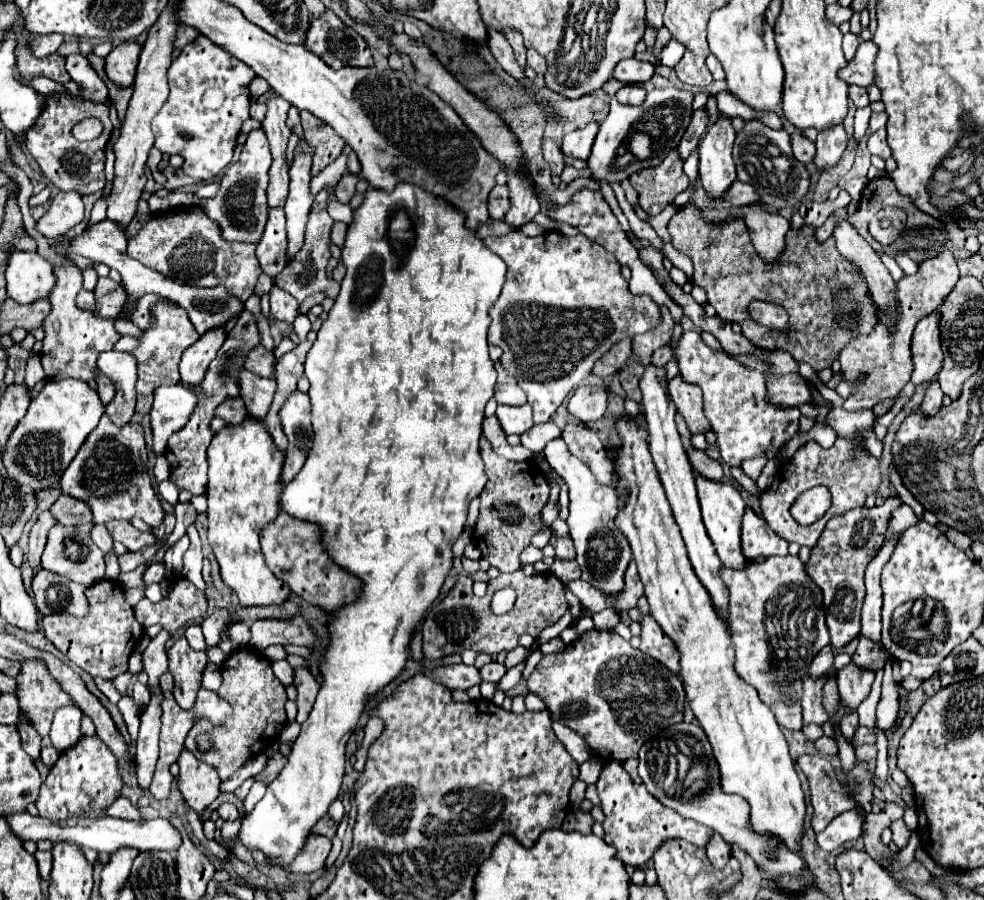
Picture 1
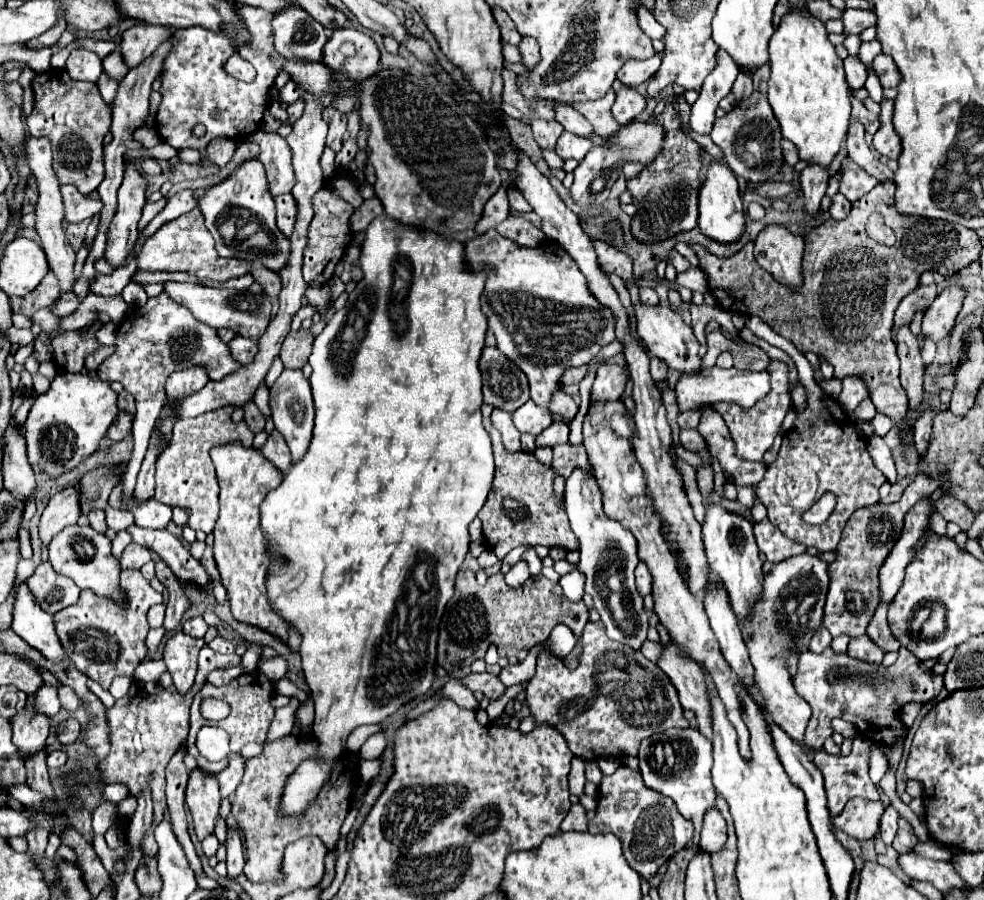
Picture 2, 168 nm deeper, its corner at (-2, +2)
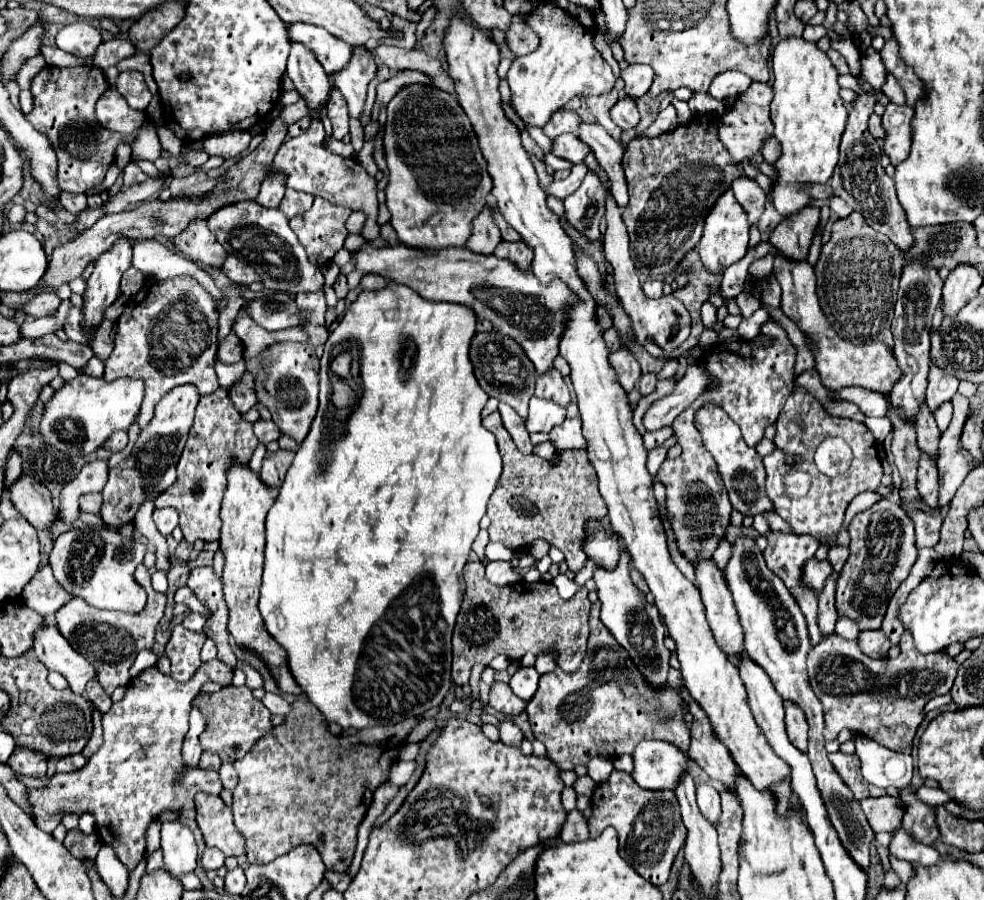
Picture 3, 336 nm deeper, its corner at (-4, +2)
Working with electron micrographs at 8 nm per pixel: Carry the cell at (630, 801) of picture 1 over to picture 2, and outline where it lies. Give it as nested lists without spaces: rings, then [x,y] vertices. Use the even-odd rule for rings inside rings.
[[[620,766],[614,774],[604,776],[600,782],[598,808],[594,820],[588,822],[588,832],[616,834],[622,842],[622,852],[630,868],[634,868],[644,880],[650,880],[656,876],[660,866],[670,860],[670,856],[674,856],[686,846],[688,840],[692,840],[694,826],[678,812],[674,800],[646,788],[638,770]]]

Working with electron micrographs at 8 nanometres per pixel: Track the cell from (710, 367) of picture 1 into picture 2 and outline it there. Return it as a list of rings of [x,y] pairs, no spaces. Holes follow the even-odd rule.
[[[632,302],[634,316],[636,316],[636,332],[640,340],[648,346],[650,354],[666,362],[670,368],[680,370],[684,374],[700,372],[700,356],[698,356],[698,340],[692,334],[692,328],[682,320],[682,314],[672,306],[648,306],[642,302]]]

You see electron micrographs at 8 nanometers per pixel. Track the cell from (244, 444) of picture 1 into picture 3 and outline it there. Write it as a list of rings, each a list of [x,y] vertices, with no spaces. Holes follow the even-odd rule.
[[[232,460],[226,472],[228,486],[224,490],[222,500],[222,532],[220,532],[220,552],[224,554],[224,600],[230,608],[230,620],[228,630],[234,636],[236,644],[254,648],[270,666],[280,690],[300,694],[302,688],[294,680],[290,668],[288,668],[288,654],[286,650],[268,634],[264,628],[264,620],[258,610],[258,596],[260,596],[260,584],[262,584],[262,562],[264,562],[264,516],[270,508],[270,504],[278,496],[278,488],[266,486],[260,480],[260,474],[248,468],[248,464],[242,464],[238,460]]]

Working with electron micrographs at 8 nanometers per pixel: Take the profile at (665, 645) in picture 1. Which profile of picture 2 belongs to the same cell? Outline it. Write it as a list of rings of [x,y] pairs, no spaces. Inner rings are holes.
[[[670,642],[668,648],[662,648],[662,658],[658,666],[672,680],[682,708],[692,710],[696,714],[698,732],[702,732],[702,736],[708,736],[708,740],[712,740],[710,696],[706,692],[702,668],[694,664],[694,660],[682,660],[674,642]]]

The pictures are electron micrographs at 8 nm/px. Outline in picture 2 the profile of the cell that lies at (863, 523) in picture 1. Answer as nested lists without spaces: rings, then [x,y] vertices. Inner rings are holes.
[[[918,474],[916,480],[904,490],[902,498],[894,504],[874,504],[868,508],[860,508],[852,514],[846,528],[842,530],[842,540],[836,548],[836,562],[830,564],[830,590],[824,606],[824,620],[822,624],[828,628],[828,632],[836,638],[840,634],[848,636],[862,636],[866,634],[866,626],[874,616],[874,610],[878,606],[878,568],[882,566],[882,560],[890,554],[890,548],[894,548],[894,540],[898,540],[904,524],[906,512],[924,496],[932,494],[940,488],[942,480],[940,476],[926,476]]]

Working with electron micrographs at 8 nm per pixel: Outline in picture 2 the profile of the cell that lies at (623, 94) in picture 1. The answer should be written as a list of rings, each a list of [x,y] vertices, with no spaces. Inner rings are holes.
[[[622,86],[622,90],[616,94],[616,102],[612,106],[612,116],[618,124],[626,126],[632,122],[642,110],[646,108],[646,98],[638,94],[634,88]]]

